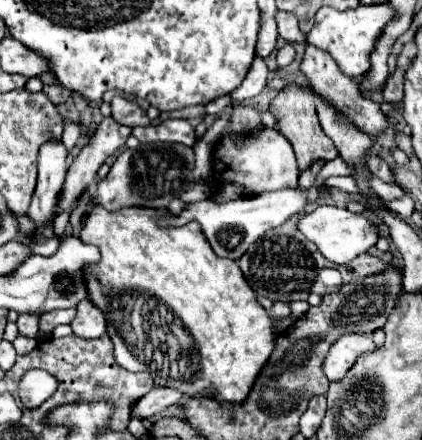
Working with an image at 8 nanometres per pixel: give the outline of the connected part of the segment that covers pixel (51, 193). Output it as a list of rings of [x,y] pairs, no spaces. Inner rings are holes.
[[[60,139],[46,141],[38,151],[38,185],[28,209],[28,217],[36,225],[52,221],[58,213],[56,201],[66,175],[66,157],[68,151]]]

